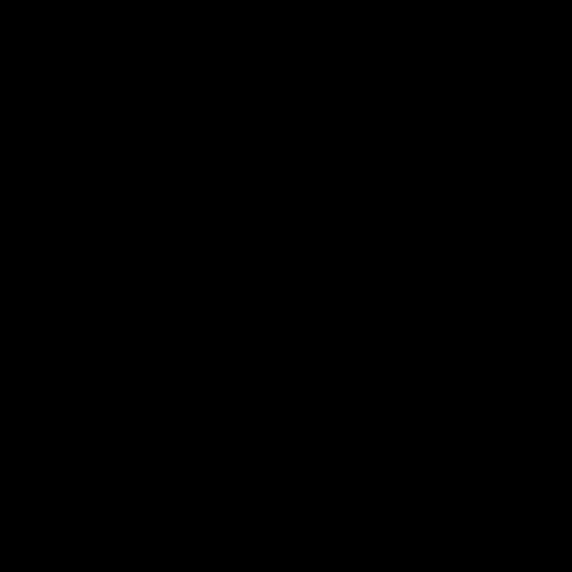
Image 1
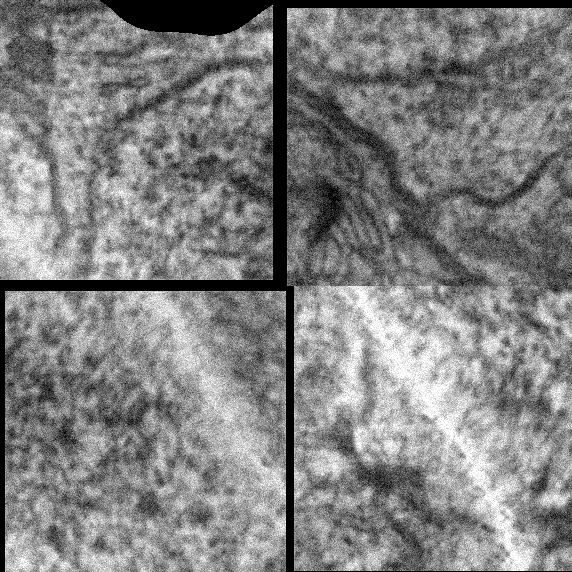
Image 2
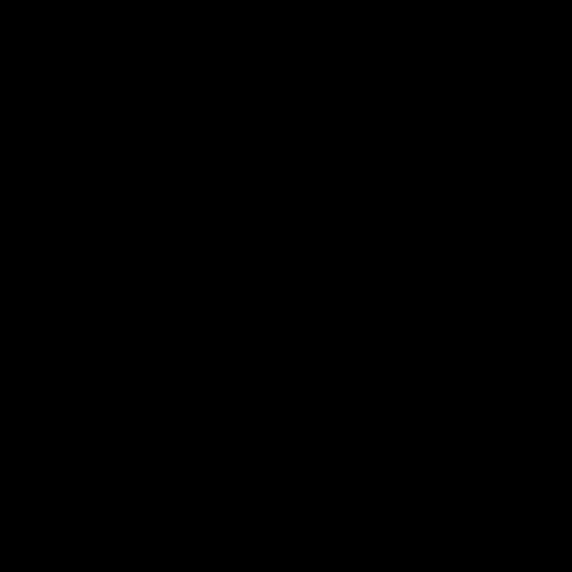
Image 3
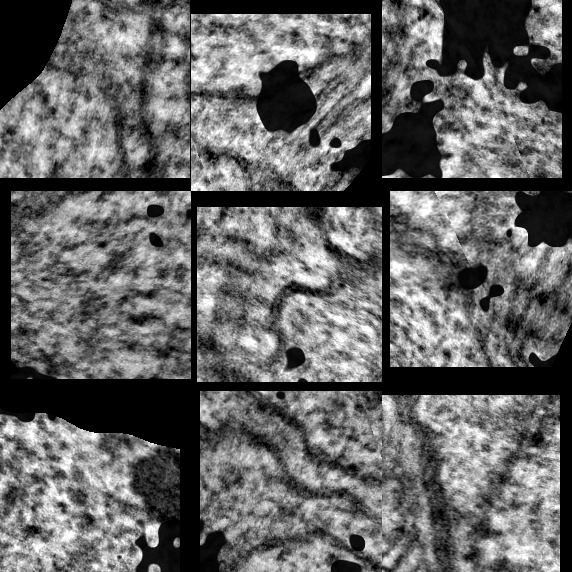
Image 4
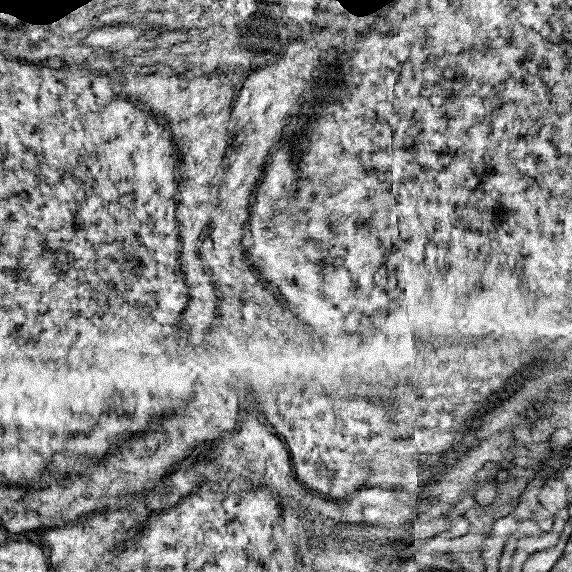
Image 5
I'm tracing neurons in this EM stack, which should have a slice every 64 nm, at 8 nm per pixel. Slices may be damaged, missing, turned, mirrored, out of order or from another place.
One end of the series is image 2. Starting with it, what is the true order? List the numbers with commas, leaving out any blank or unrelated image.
2, 4, 5

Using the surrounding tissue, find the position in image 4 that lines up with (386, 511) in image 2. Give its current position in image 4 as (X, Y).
(126, 163)

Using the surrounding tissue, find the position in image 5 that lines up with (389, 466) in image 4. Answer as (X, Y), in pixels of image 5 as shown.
(518, 430)

